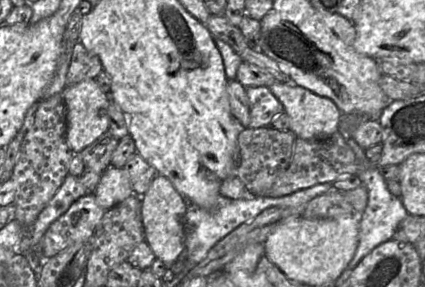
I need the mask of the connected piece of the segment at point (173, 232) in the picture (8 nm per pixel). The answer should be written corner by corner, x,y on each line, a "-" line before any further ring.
156,175
141,197
141,219
145,241
157,259
164,264
174,264
184,255
184,215
187,201
164,176

